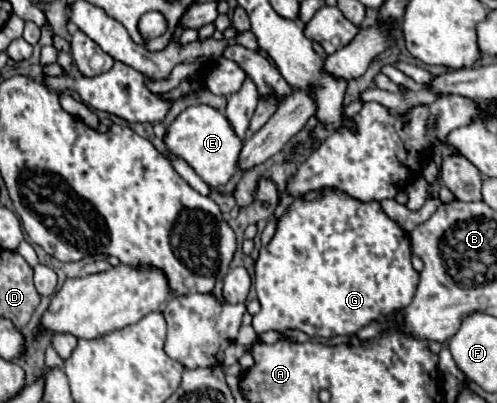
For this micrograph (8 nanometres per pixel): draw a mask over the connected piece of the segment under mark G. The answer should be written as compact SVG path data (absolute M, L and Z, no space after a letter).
M326 189L322 199L316 201L302 201L298 197L280 217L276 235L260 249L256 259L254 285L262 309L254 315L252 327L256 333L276 331L280 337L288 329L298 329L310 337L354 335L370 321L402 309L412 301L418 273L412 269L410 255L408 233L380 209L380 203L362 203L338 189Z

